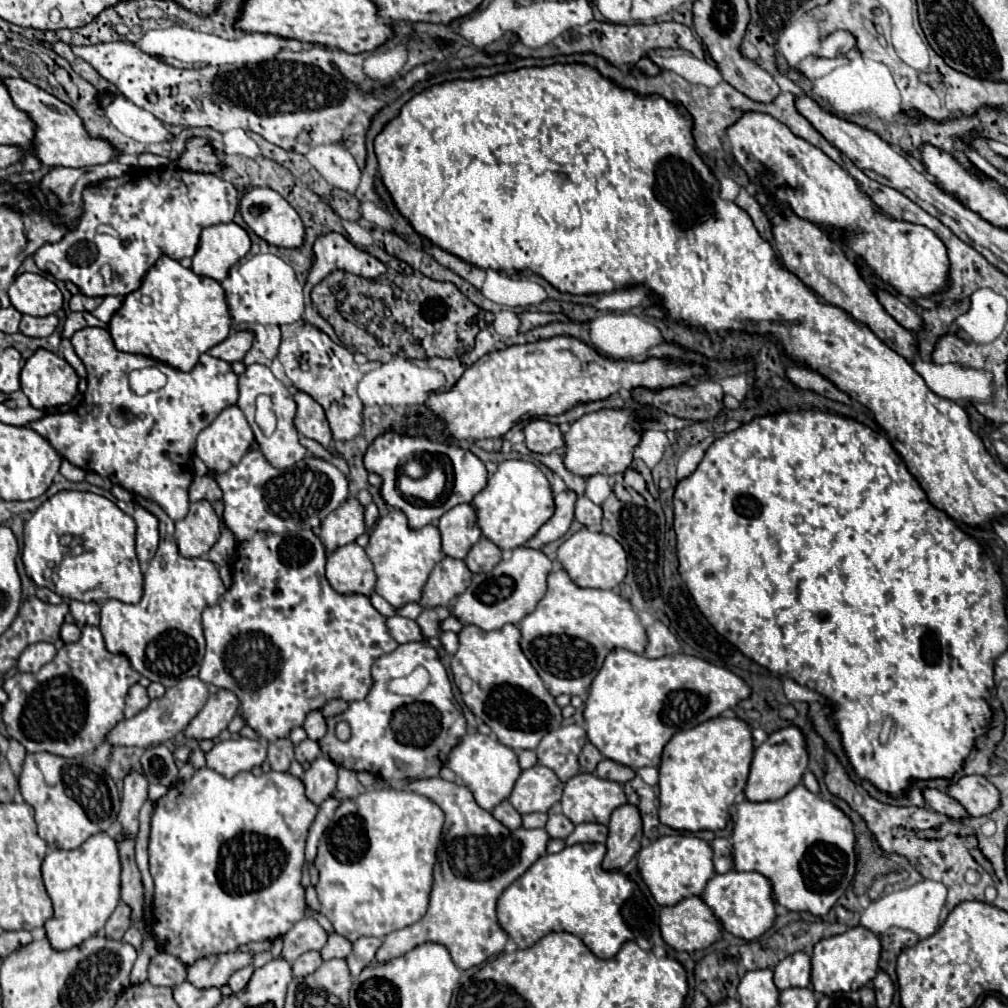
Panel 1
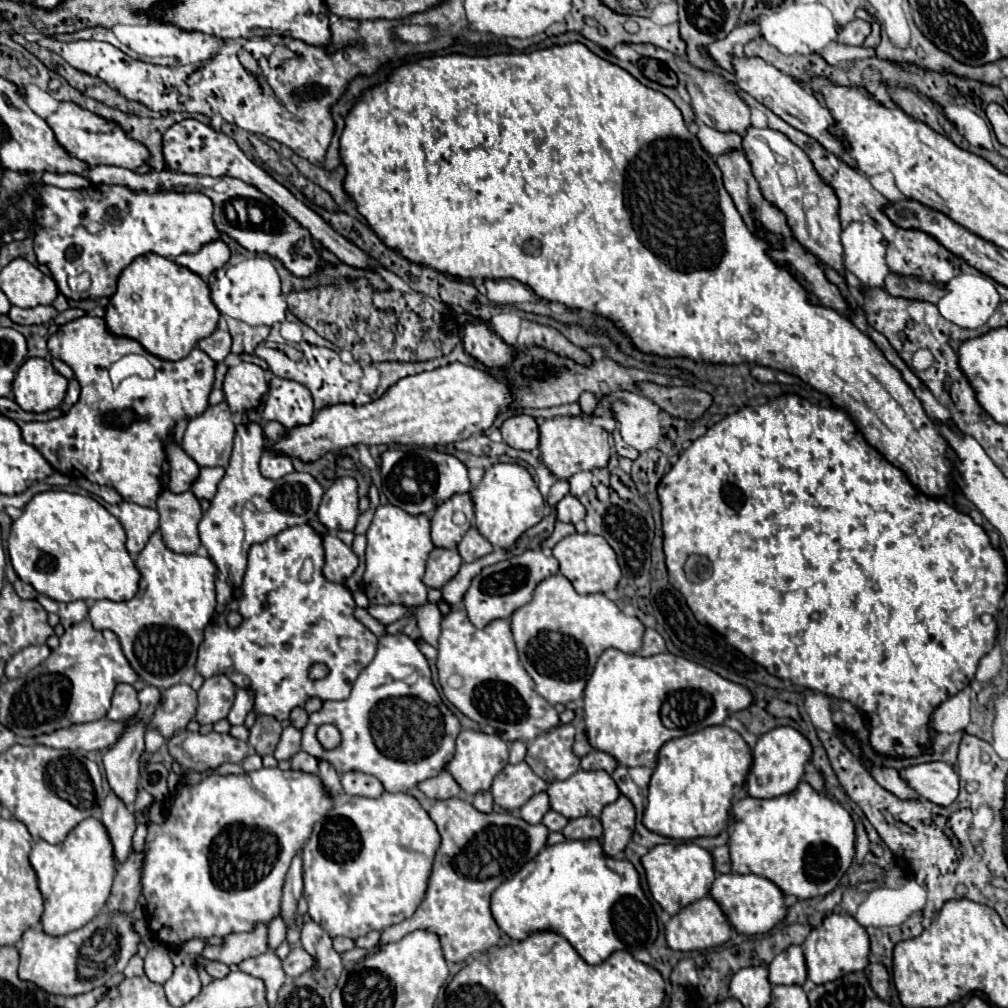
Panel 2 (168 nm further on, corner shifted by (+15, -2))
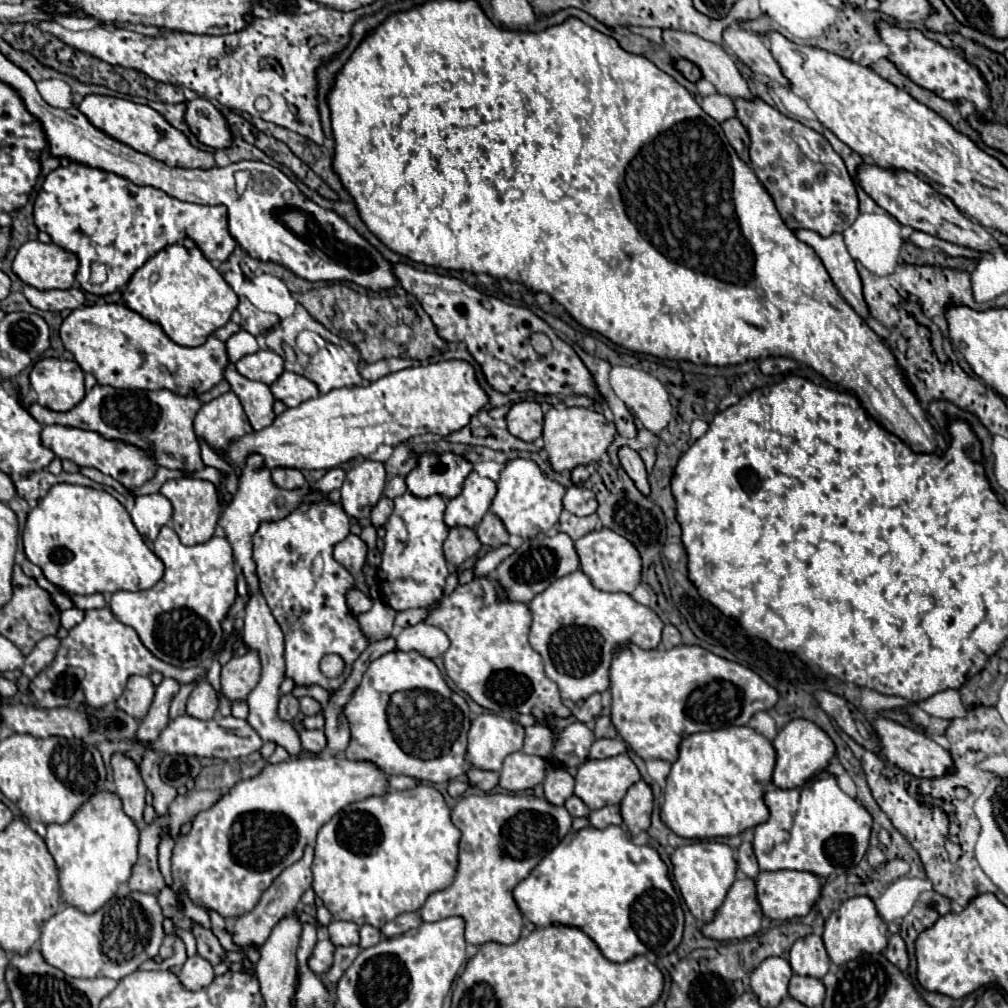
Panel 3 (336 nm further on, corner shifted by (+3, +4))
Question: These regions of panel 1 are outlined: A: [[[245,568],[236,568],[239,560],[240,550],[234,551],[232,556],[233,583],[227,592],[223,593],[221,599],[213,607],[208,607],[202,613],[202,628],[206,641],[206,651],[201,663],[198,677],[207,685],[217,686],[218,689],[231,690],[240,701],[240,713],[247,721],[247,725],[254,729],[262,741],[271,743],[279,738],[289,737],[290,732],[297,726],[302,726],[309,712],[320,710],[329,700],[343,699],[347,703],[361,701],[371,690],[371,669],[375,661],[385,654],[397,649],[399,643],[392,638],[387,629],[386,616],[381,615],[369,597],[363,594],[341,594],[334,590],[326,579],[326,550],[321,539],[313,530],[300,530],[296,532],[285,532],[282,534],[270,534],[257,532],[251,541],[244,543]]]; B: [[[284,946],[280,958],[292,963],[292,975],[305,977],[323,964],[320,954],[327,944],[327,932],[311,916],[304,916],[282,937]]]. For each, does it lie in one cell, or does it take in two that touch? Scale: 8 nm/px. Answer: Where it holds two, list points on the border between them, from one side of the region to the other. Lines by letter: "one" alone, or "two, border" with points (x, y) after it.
A: one
B: two, border (319, 951), (305, 951), (291, 962)

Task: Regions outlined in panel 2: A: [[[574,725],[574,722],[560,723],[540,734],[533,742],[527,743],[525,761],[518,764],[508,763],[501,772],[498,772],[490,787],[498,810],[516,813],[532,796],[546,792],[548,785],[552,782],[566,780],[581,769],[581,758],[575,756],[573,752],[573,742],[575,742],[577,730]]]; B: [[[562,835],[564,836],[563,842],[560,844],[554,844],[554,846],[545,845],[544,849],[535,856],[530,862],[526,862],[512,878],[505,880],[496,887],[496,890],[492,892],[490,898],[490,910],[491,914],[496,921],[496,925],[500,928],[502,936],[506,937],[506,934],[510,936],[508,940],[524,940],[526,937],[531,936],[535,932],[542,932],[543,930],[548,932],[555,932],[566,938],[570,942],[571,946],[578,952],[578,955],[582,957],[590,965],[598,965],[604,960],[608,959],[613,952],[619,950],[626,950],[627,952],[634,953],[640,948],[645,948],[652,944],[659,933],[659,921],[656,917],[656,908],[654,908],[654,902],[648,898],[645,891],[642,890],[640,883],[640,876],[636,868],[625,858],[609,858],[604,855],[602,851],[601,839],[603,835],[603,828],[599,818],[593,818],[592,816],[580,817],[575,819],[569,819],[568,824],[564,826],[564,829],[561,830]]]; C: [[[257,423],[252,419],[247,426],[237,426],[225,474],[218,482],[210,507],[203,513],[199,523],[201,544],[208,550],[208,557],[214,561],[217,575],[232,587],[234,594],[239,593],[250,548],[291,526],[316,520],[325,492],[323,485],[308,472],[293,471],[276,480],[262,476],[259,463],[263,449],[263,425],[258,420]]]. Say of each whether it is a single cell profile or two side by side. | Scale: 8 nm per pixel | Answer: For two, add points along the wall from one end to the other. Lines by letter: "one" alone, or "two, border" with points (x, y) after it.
A: two, border (525, 760), (525, 763), (548, 784)
B: two, border (565, 839), (595, 838), (600, 841)
C: one

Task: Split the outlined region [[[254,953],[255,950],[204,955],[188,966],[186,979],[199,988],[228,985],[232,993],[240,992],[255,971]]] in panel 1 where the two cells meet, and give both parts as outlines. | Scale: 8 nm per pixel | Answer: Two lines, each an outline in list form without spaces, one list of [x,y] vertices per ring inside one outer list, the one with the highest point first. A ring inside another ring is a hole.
[[[255,950],[250,952],[233,951],[217,955],[204,955],[188,966],[187,980],[199,988],[221,988],[228,985],[234,972],[253,965]]]
[[[253,965],[250,966],[244,966],[244,968],[241,968],[237,970],[237,972],[234,972],[234,974],[229,977],[228,981],[228,987],[232,990],[232,993],[240,992],[247,986],[247,983],[249,982],[253,972],[255,971],[255,968]]]

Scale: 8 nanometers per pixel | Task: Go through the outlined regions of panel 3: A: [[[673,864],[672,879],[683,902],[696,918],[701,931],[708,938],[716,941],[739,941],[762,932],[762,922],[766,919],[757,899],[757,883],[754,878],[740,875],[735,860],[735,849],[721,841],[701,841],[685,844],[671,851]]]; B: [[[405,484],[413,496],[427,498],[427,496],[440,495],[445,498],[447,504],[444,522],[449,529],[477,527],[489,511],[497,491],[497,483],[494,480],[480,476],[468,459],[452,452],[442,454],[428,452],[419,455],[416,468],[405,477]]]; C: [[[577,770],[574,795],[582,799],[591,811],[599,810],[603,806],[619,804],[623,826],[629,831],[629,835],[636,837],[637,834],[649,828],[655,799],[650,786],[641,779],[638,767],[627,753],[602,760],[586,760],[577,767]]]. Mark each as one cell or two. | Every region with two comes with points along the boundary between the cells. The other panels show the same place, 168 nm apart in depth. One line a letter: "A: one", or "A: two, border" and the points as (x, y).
A: two, border (738, 875), (728, 888), (723, 902), (713, 918), (700, 926)
B: two, border (473, 469), (465, 477), (459, 494), (446, 500)
C: two, border (641, 779), (638, 779), (626, 791), (619, 805)

